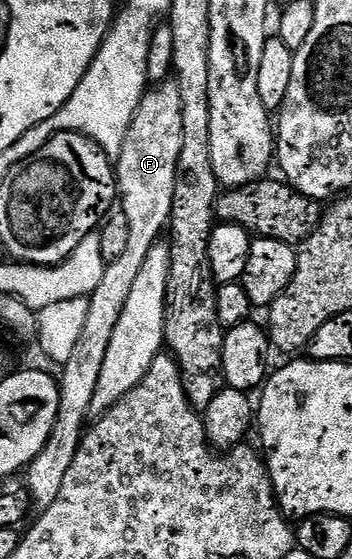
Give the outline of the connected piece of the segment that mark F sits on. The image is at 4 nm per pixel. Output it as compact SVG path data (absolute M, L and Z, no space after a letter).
M164 82L148 87L135 111L133 122L125 134L121 154L114 161L117 196L121 210L129 218L129 243L121 258L117 258L103 269L101 282L89 299L89 314L85 326L70 351L68 361L61 365L57 383L59 405L53 430L45 446L25 469L26 491L40 509L48 508L61 494L61 482L65 473L73 466L73 458L83 441L83 433L89 424L93 394L97 394L97 382L101 379L101 366L109 351L113 330L125 310L125 301L133 290L133 281L145 263L145 257L153 246L160 243L162 234L171 223L173 210L173 182L177 178L177 158L181 155L181 90L174 82Z

